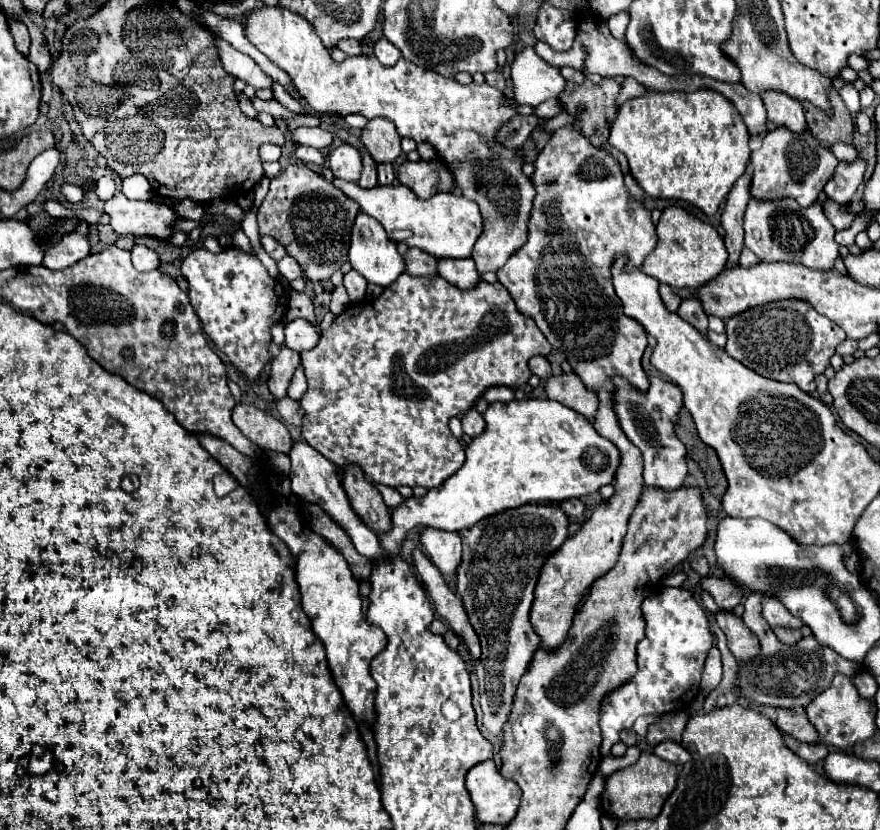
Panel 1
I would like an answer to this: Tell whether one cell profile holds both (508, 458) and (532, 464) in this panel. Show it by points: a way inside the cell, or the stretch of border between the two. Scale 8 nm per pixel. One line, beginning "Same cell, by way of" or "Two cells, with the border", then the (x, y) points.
Same cell, by way of (512, 450)

